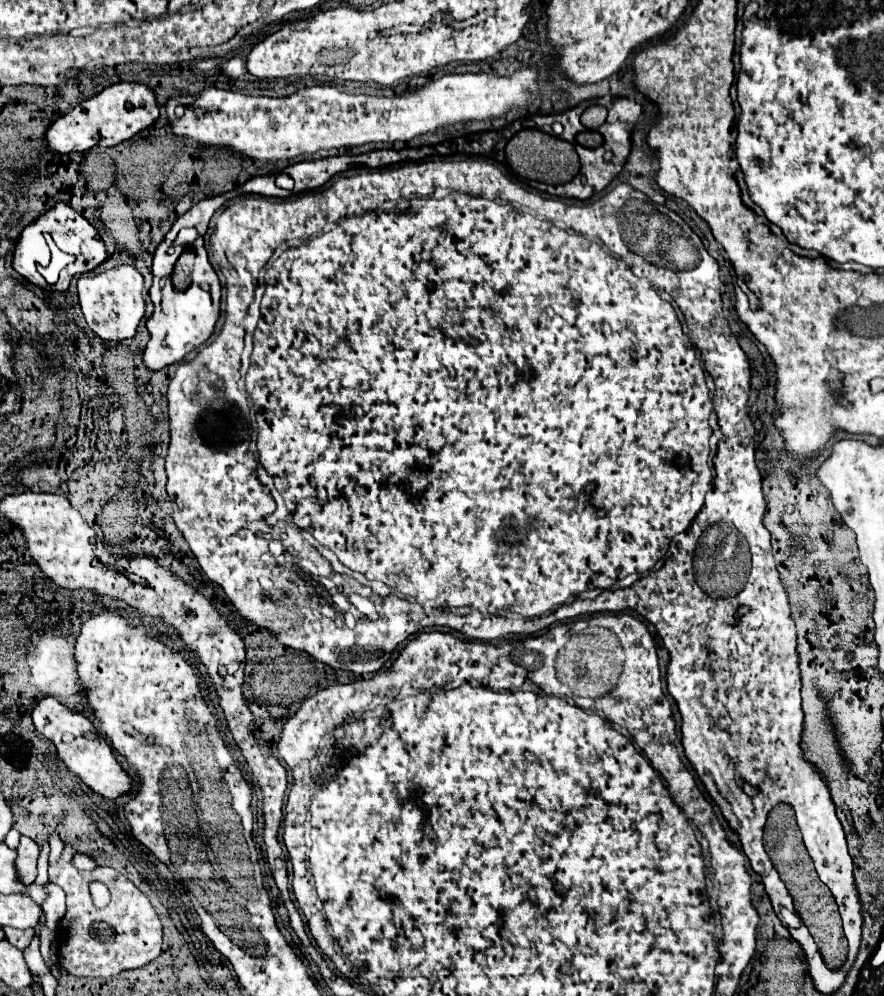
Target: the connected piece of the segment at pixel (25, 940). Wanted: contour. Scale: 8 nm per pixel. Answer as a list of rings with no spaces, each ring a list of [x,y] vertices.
[[[4,928],[6,932],[6,940],[10,944],[14,944],[18,950],[26,950],[34,938],[34,928],[26,928],[26,930],[18,930],[18,928]]]

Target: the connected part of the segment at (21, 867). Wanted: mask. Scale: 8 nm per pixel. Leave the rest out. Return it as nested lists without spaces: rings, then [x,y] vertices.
[[[22,836],[20,840],[20,846],[18,846],[18,860],[16,860],[16,868],[18,868],[18,874],[20,874],[20,880],[22,884],[32,884],[36,880],[36,862],[38,862],[38,854],[40,854],[40,848],[34,840]]]

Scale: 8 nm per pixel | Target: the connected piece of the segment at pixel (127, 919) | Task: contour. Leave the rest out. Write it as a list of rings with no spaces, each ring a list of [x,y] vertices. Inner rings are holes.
[[[66,842],[60,860],[48,868],[50,882],[58,884],[66,892],[66,914],[56,930],[62,968],[72,976],[112,978],[124,970],[142,968],[152,962],[162,952],[162,924],[150,900],[114,868],[98,866],[94,872],[82,872],[74,868],[72,858],[74,848]],[[92,880],[104,882],[112,892],[110,904],[102,910],[92,902],[88,890]]]

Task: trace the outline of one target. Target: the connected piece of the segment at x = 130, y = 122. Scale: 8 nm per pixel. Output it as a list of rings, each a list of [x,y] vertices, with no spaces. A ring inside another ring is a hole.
[[[118,82],[90,100],[78,104],[72,112],[58,118],[46,134],[48,146],[54,152],[86,152],[94,146],[116,146],[130,140],[138,132],[150,128],[160,118],[156,94],[152,88],[136,82]]]

